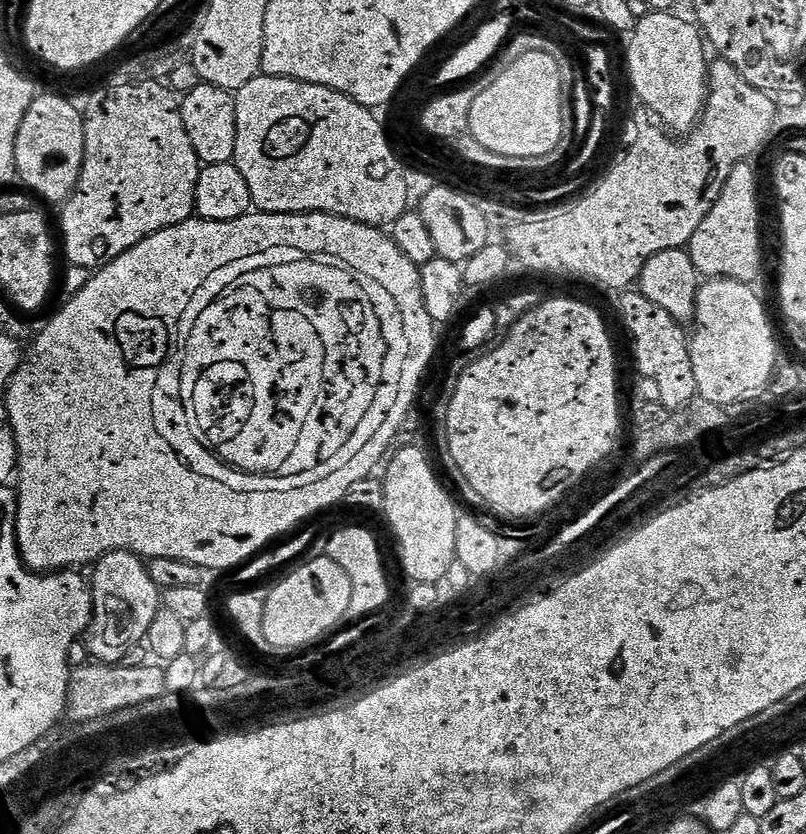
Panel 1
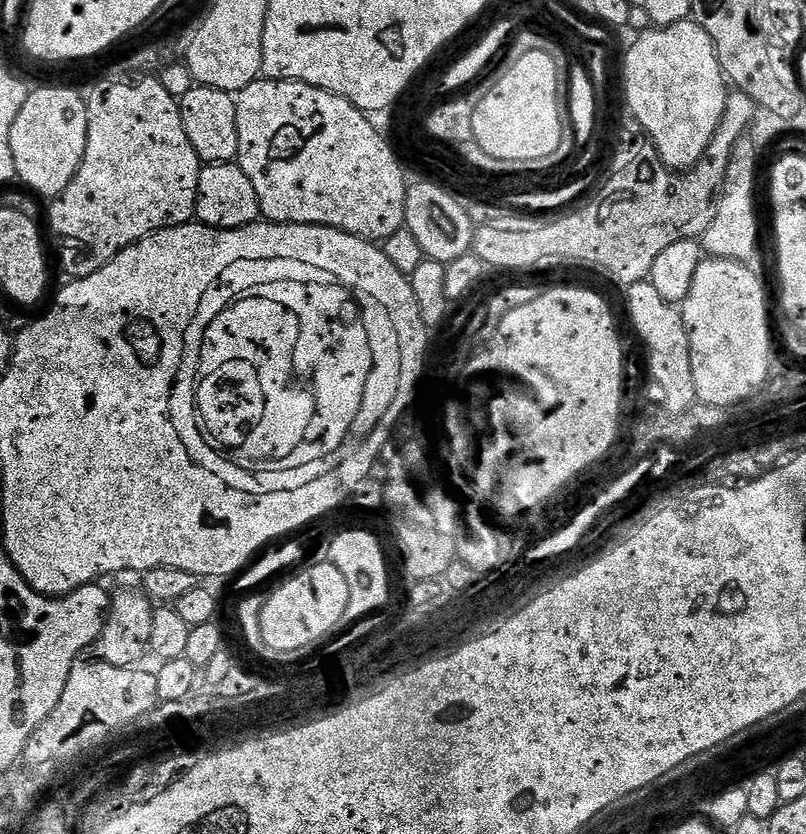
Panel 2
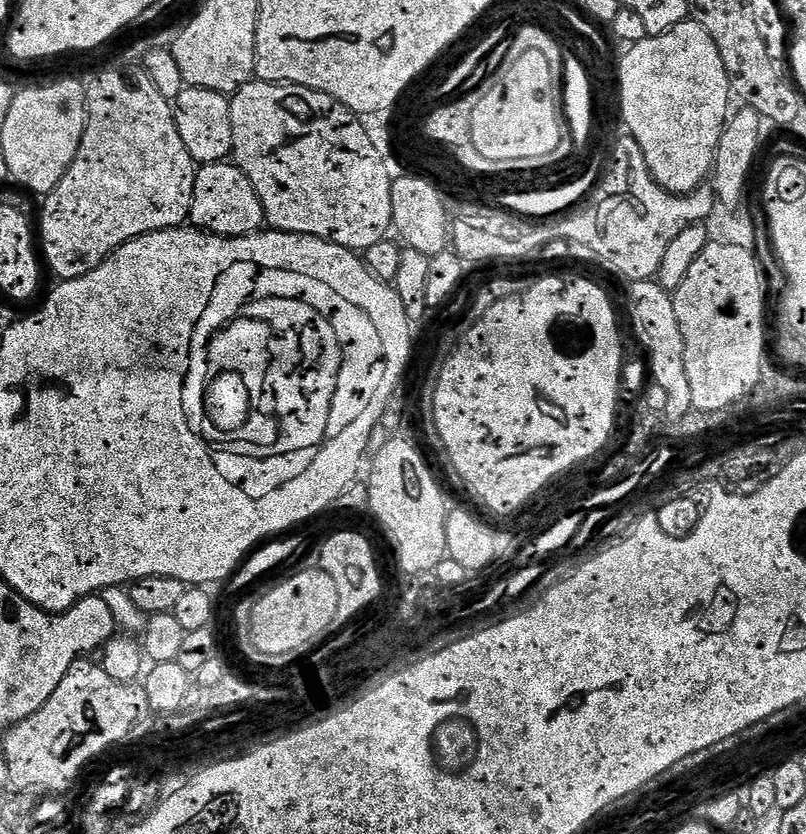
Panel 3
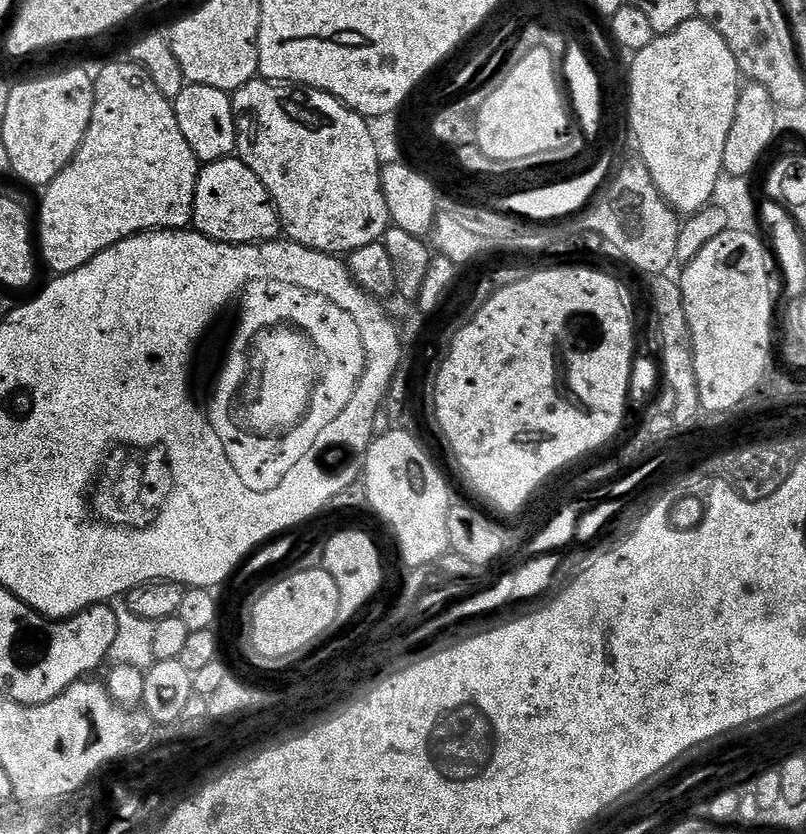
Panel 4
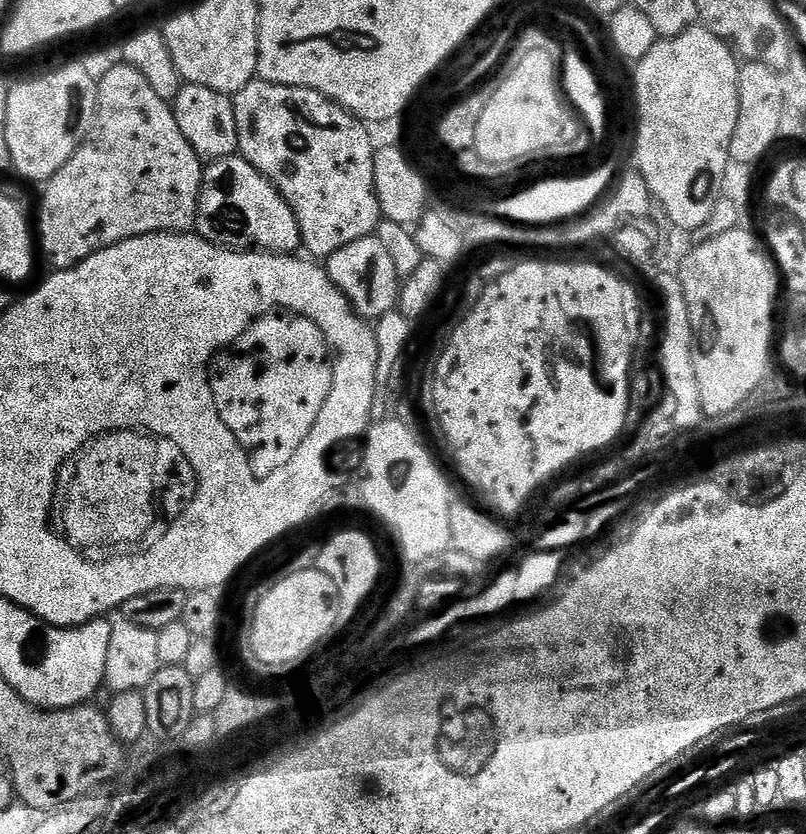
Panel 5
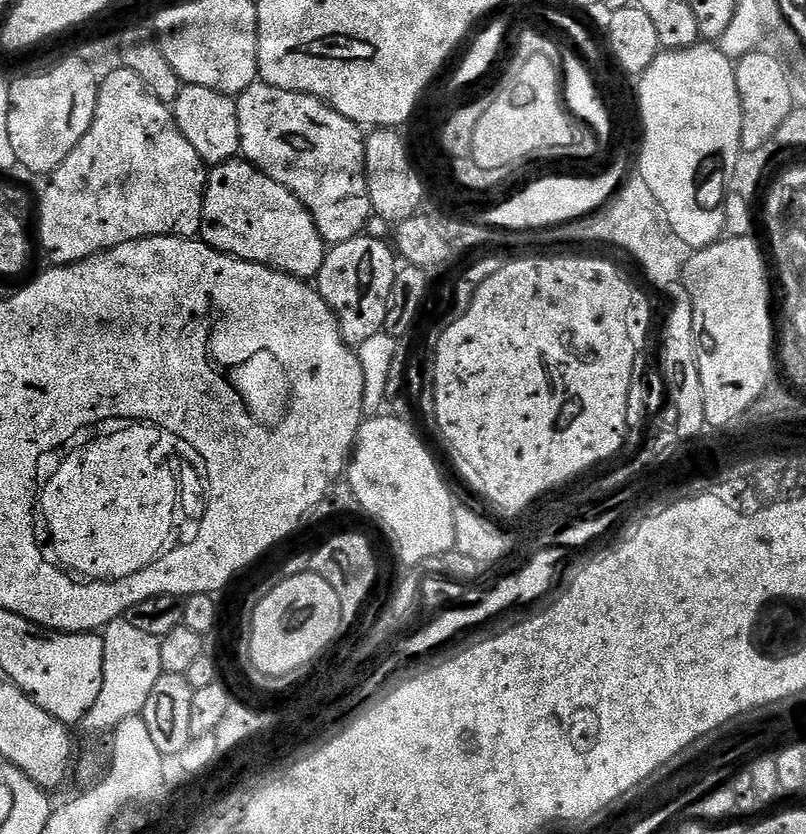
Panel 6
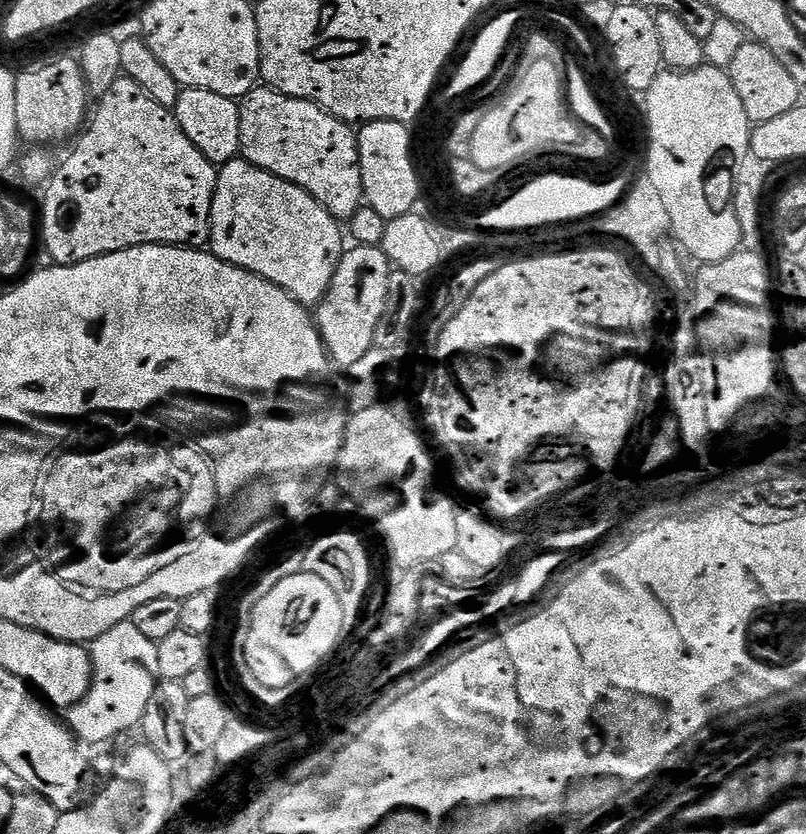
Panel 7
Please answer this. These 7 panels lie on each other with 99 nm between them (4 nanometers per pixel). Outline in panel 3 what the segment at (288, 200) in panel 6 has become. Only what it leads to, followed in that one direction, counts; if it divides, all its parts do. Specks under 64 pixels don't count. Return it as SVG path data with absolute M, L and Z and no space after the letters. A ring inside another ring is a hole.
M239 163L205 164L196 173L191 223L215 236L248 236L265 227L264 204L254 182Z

